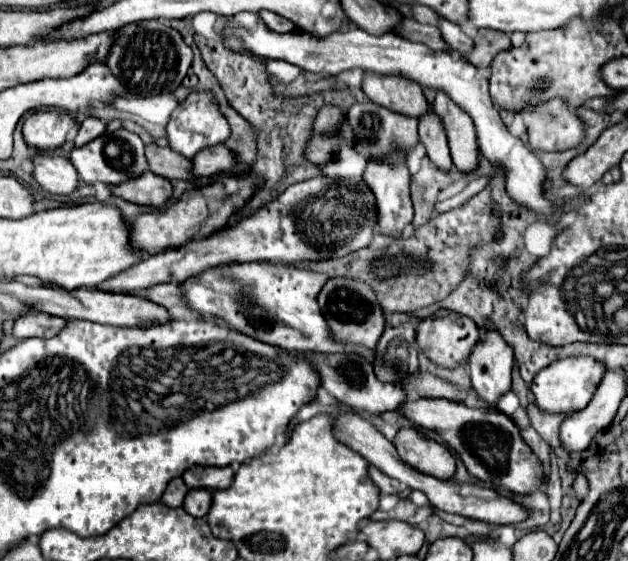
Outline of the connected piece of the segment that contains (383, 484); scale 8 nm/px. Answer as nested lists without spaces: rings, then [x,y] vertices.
[[[370,465],[370,467],[368,467],[368,475],[370,475],[370,479],[376,483],[376,487],[378,487],[382,493],[398,493],[398,491],[400,491],[400,483],[398,483],[396,479],[384,475],[378,467]]]

